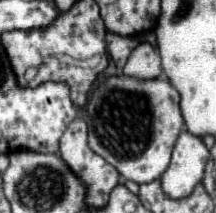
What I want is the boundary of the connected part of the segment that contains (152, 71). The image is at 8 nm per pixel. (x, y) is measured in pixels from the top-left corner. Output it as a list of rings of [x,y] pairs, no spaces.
[[[140,43],[132,51],[132,55],[130,55],[130,59],[128,59],[128,63],[126,63],[126,67],[122,71],[124,71],[124,75],[140,79],[140,81],[158,79],[162,75],[160,55],[156,53],[156,49],[152,49],[152,45]]]

